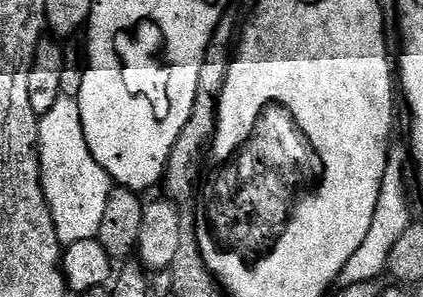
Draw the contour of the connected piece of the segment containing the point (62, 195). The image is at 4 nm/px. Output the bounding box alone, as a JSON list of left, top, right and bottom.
[40,96,111,244]

